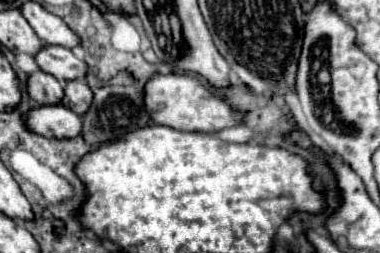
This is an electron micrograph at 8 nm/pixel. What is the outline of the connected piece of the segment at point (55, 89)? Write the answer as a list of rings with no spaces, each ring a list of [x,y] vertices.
[[[36,72],[28,78],[28,94],[40,106],[54,106],[64,98],[64,84],[60,84],[52,74]]]

